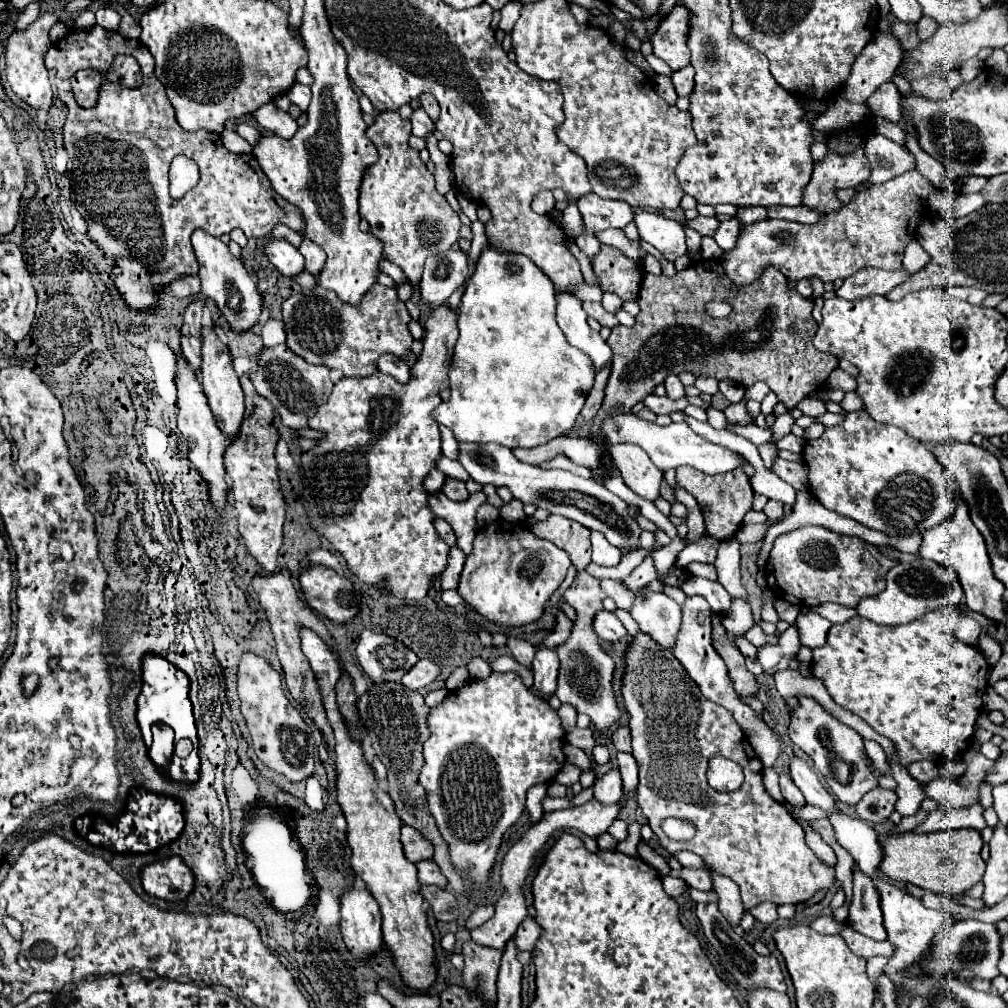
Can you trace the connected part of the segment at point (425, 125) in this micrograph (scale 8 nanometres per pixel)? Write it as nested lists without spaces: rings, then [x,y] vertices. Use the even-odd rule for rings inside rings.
[[[418,108],[418,110],[412,112],[410,124],[412,124],[412,134],[418,136],[418,138],[422,138],[422,140],[426,140],[430,132],[434,132],[434,122],[430,120],[430,116],[422,108]]]

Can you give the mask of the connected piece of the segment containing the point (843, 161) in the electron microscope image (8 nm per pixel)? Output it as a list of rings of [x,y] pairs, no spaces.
[[[860,144],[858,148],[844,152],[844,154],[838,154],[832,148],[828,148],[822,162],[814,162],[810,184],[802,192],[802,204],[818,214],[836,212],[842,206],[842,202],[836,196],[836,190],[838,188],[856,188],[862,182],[866,182],[868,178],[870,178],[870,164],[868,164],[868,158],[864,156],[864,144]]]

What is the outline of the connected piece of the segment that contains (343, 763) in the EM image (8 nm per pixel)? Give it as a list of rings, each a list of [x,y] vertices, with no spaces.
[[[302,628],[302,652],[310,660],[312,670],[316,672],[328,722],[336,734],[336,762],[338,762],[338,804],[348,822],[348,844],[352,848],[352,870],[356,876],[362,878],[366,890],[374,896],[382,912],[382,932],[384,932],[384,946],[390,950],[394,964],[400,968],[402,982],[418,992],[428,992],[430,986],[436,982],[436,952],[434,952],[434,938],[432,930],[426,920],[424,912],[424,898],[420,896],[420,882],[416,878],[416,866],[410,864],[404,856],[400,844],[400,826],[398,814],[394,812],[394,804],[386,792],[382,792],[376,784],[374,770],[366,762],[362,748],[350,740],[346,720],[338,712],[336,692],[334,686],[340,678],[340,666],[334,660],[334,654],[328,650],[326,642],[316,636],[312,630]]]

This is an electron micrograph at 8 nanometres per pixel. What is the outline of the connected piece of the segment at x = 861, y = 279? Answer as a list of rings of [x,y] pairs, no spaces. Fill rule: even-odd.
[[[864,268],[862,272],[850,276],[844,280],[844,284],[836,290],[838,298],[844,300],[860,300],[866,296],[886,296],[894,286],[908,280],[910,274],[904,270],[888,272],[888,270],[876,270],[876,268]]]

